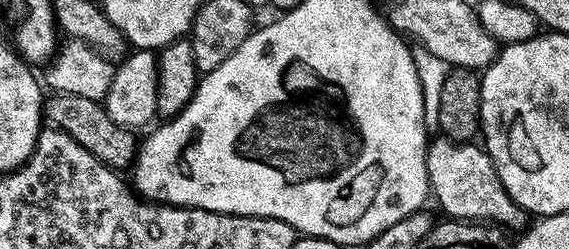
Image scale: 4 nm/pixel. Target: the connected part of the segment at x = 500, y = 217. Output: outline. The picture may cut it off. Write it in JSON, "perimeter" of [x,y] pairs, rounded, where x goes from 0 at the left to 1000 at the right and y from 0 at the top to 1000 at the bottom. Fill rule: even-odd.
{"perimeter":[[[768,550],[749,586],[747,659],[759,795],[768,795],[789,880],[851,888],[882,920],[912,908],[926,880],[926,851],[884,759],[858,606],[835,578]]]}

